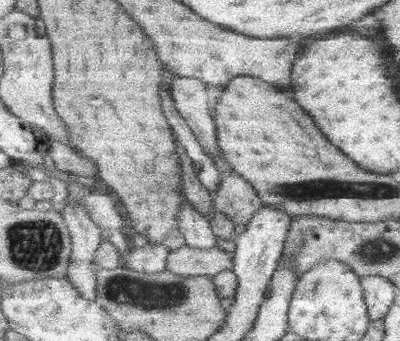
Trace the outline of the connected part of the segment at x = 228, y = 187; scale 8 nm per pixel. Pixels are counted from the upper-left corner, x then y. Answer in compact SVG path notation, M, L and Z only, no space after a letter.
M226 168L223 182L214 193L213 205L215 212L225 213L235 225L247 227L264 203L252 183Z

